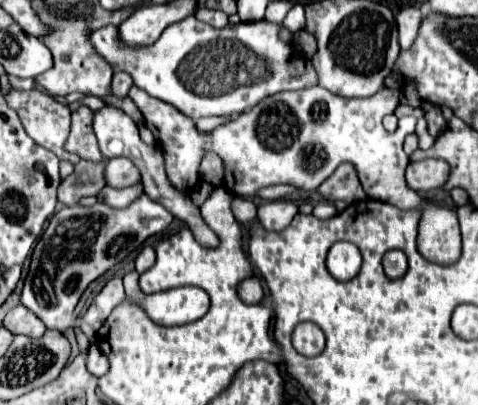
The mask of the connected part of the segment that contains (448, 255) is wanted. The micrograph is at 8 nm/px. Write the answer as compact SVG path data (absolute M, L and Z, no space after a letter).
M424 208L418 228L418 252L436 264L452 264L460 258L460 228L452 208Z

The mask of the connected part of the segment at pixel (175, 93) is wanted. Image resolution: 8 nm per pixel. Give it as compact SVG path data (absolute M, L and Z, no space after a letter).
M188 16L170 24L158 42L144 50L120 48L116 44L118 28L112 24L92 30L88 40L98 54L112 62L114 68L128 72L140 90L172 104L184 116L192 120L204 116L224 116L232 120L276 92L318 86L318 74L312 62L280 38L282 28L282 24L260 20L240 22L218 30Z

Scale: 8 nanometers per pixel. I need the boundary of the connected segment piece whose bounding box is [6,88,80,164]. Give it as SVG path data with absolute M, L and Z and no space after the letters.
M12 90L8 96L6 96L8 104L18 112L22 124L24 124L24 130L26 134L40 146L44 146L46 150L54 152L60 160L68 160L72 164L76 164L80 158L76 154L70 154L64 150L64 142L68 138L68 132L70 132L70 110L68 106L62 106L60 102L56 102L52 96L48 96L46 92L40 92L40 90L30 90L30 92L20 92L20 90Z

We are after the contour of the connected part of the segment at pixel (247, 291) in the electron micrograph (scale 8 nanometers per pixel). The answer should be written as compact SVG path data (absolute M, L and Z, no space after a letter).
M248 278L240 284L240 290L238 290L240 298L248 304L260 304L262 298L264 298L264 288L260 284L258 278Z

